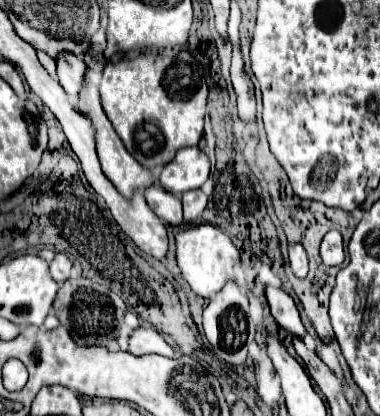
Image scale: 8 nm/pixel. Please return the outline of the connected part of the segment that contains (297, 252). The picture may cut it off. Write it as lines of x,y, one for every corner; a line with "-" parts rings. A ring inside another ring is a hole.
295,244
295,246
289,246
289,262
291,262
291,270
293,274
303,280
307,276
307,254
305,250
301,248
301,244

